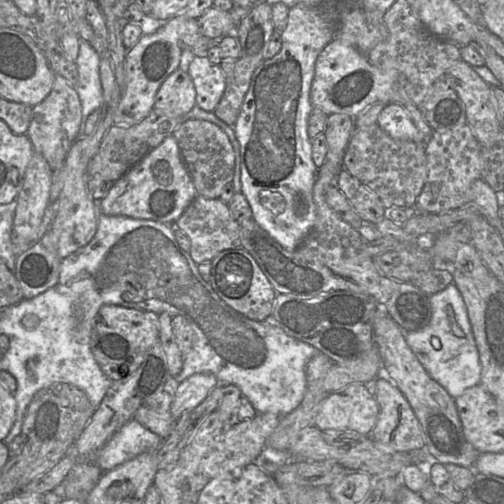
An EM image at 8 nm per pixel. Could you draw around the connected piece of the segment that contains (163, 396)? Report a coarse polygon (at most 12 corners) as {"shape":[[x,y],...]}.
{"shape":[[165,390],[133,418],[166,439],[176,422],[173,395]]}

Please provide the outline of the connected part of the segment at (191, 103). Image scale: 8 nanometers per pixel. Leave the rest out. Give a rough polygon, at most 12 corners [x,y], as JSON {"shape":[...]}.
{"shape":[[178,68],[158,89],[153,110],[184,116],[196,106],[187,71]]}

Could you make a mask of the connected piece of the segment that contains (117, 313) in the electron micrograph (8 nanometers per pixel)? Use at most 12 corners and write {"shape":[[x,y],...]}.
{"shape":[[103,305],[91,350],[113,381],[138,369],[159,315]]}

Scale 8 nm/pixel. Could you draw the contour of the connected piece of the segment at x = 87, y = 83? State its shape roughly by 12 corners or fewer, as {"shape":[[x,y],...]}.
{"shape":[[80,38],[75,89],[82,106],[80,136],[88,116],[103,105],[101,55]]}

